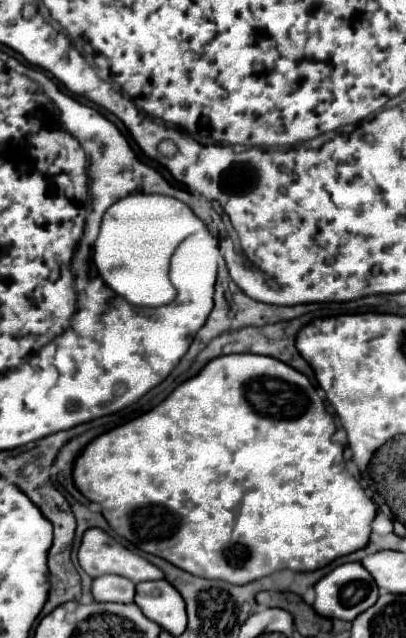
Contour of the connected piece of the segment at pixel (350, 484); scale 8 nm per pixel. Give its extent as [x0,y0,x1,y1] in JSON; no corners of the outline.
[72,353,376,585]

